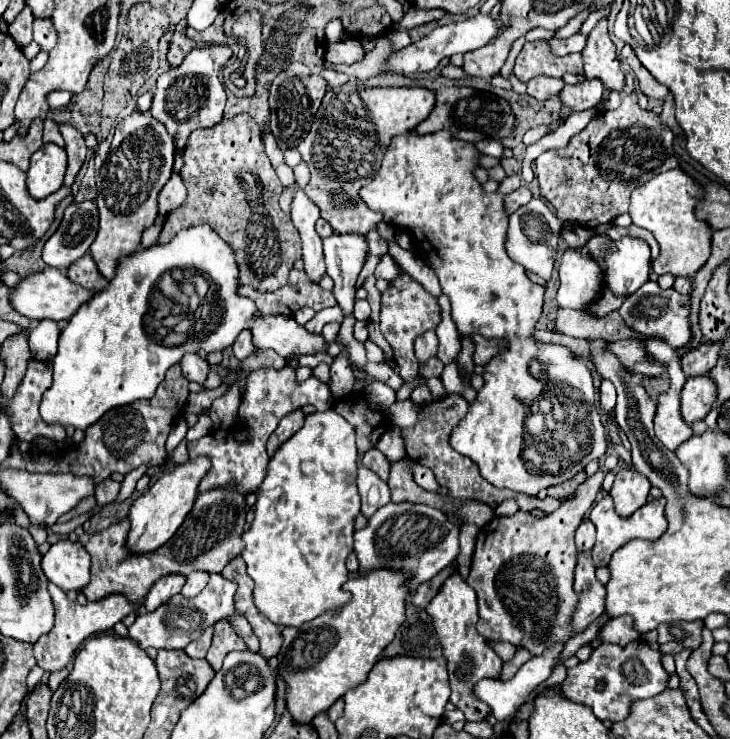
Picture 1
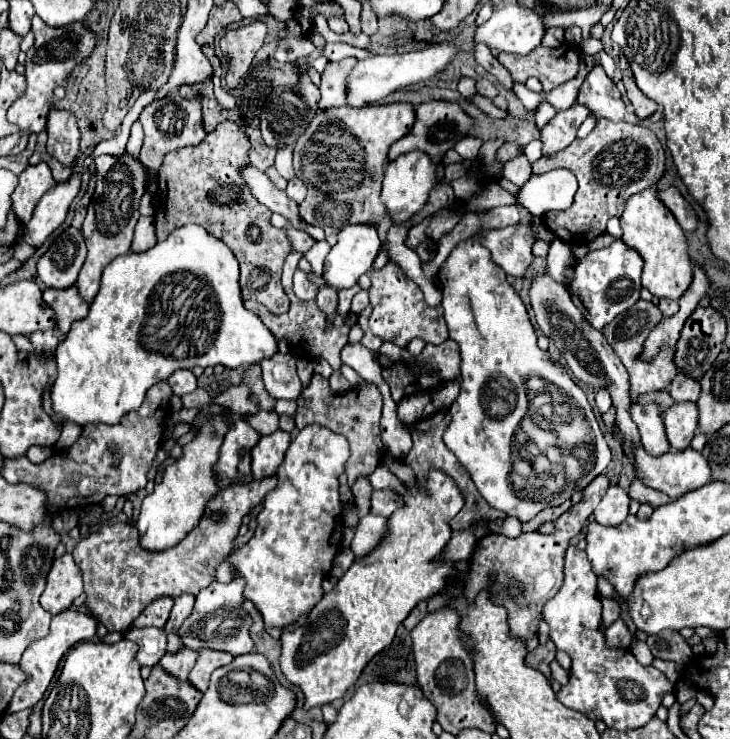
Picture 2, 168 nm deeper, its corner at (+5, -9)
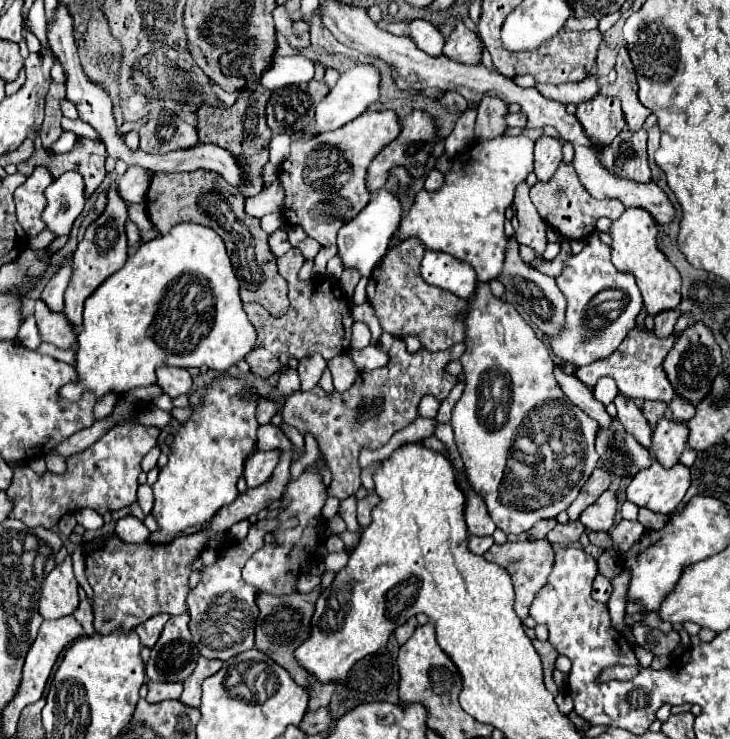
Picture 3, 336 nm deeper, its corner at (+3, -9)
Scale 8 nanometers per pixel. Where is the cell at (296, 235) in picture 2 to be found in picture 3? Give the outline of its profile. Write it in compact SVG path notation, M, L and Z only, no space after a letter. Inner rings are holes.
M277 229L271 237L269 237L269 245L271 245L271 251L279 257L283 253L287 253L291 249L291 243L289 243L289 235L287 231L283 229Z

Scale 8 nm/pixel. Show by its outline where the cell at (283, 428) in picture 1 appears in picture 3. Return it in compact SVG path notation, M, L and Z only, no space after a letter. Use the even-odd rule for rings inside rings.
M273 449L273 451L255 451L253 455L247 457L245 461L245 471L243 471L243 477L247 481L249 487L259 487L261 483L265 483L275 465L279 463L279 451Z

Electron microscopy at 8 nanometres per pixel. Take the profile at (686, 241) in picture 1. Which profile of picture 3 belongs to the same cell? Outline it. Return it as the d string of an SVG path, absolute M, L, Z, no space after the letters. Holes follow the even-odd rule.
M629 207L611 225L613 237L613 265L621 271L631 271L643 293L643 303L649 313L661 313L665 309L675 309L681 301L681 275L669 263L665 253L657 245L657 221L643 207Z

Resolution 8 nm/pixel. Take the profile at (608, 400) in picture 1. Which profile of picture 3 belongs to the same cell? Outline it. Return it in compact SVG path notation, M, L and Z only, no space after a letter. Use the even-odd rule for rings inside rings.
M603 377L601 381L597 381L597 385L593 387L593 395L597 397L597 401L601 401L603 405L609 405L613 401L613 397L617 397L619 389L615 385L615 381L611 377Z

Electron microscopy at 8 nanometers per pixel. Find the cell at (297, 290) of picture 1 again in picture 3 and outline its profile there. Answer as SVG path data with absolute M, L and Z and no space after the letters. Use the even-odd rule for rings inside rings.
M291 249L289 253L277 259L279 273L289 283L289 301L291 301L291 307L283 317L273 317L261 305L243 305L243 309L249 315L249 321L257 329L257 345L245 361L249 363L251 373L259 377L269 377L275 371L281 371L287 365L289 357L303 359L311 357L313 353L321 353L325 359L333 359L347 349L347 341L351 339L353 317L343 291L331 279L325 279L320 284L313 281L309 283L299 281L297 273L303 263L305 259L299 253L299 249Z

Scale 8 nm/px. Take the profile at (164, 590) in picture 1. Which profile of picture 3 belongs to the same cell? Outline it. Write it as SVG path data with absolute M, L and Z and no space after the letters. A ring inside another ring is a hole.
M167 613L153 615L153 617L147 619L145 623L137 625L137 627L135 627L135 633L139 635L139 639L141 639L141 643L143 643L145 647L153 647L153 645L157 643L159 635L161 635L163 625L165 625L167 621L169 621L169 615L167 615Z

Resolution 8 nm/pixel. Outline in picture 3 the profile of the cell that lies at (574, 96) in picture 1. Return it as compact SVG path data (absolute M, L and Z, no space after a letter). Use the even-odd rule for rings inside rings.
M541 135L535 141L535 173L539 181L547 181L563 161L563 145L563 139L549 135Z

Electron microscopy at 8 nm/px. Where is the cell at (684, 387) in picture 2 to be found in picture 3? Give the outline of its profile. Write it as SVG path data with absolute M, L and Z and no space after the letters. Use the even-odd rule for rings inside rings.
M675 395L675 399L669 403L667 411L665 411L665 417L667 419L675 419L675 421L681 421L681 419L691 419L695 413L695 405L685 399L681 399L679 395Z

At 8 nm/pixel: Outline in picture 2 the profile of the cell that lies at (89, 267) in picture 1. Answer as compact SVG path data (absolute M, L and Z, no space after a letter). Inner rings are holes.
M75 287L69 289L45 289L43 291L43 303L51 309L55 309L55 327L67 335L73 321L79 321L87 317L89 303L85 303Z

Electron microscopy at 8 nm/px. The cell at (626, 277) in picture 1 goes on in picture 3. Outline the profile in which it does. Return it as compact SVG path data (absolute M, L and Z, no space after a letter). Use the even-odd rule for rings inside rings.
M599 231L591 233L585 249L567 263L557 277L557 285L567 297L567 323L559 337L549 337L549 343L557 357L579 367L613 353L625 333L635 325L635 317L643 307L643 297L633 273L619 271L611 263L611 247L599 241Z

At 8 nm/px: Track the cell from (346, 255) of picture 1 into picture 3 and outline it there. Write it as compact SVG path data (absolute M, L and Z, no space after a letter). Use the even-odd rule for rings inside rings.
M385 189L377 191L373 195L373 201L369 201L369 205L353 221L345 223L339 229L339 237L337 237L339 253L337 255L343 263L343 269L357 269L361 273L361 277L369 277L371 271L375 269L375 265L387 253L389 239L395 233L395 229L399 227L399 221L401 221L401 205L399 205L397 197Z

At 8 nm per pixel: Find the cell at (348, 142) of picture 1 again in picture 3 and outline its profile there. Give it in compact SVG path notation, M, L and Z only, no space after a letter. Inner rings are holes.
M367 109L357 119L349 121L341 129L319 133L311 141L291 143L291 155L281 163L279 181L285 189L283 217L291 225L299 225L309 237L323 247L335 245L337 231L357 217L361 209L371 201L367 189L369 163L401 133L401 119L395 111Z

